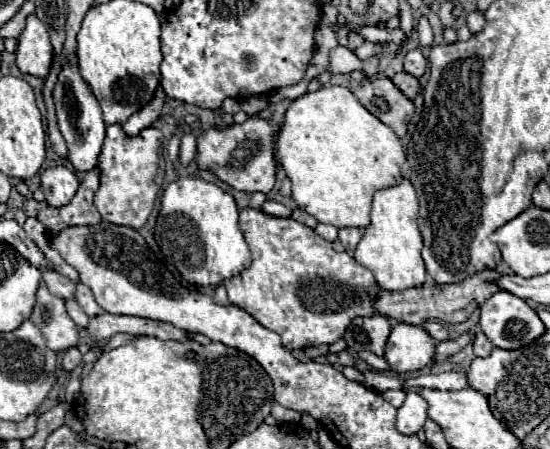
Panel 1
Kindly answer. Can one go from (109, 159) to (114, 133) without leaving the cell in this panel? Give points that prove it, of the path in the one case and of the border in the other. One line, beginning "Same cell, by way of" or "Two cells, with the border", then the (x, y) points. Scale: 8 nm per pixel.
Same cell, by way of (109, 145), (117, 145), (120, 136)

